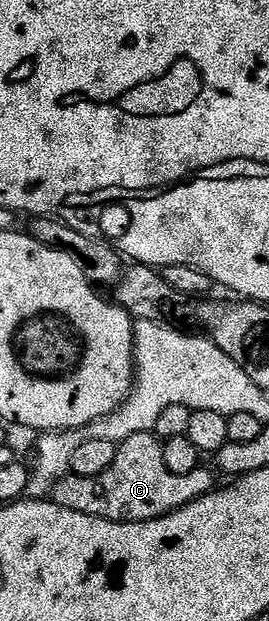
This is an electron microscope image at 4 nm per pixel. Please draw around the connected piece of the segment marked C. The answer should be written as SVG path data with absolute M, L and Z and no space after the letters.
M154 433L134 434L118 443L119 451L109 468L96 478L79 478L68 474L53 491L53 500L61 508L81 512L85 516L97 516L110 522L148 522L157 520L185 504L197 500L202 494L216 489L216 475L206 468L177 476L169 472L163 455L163 442Z

